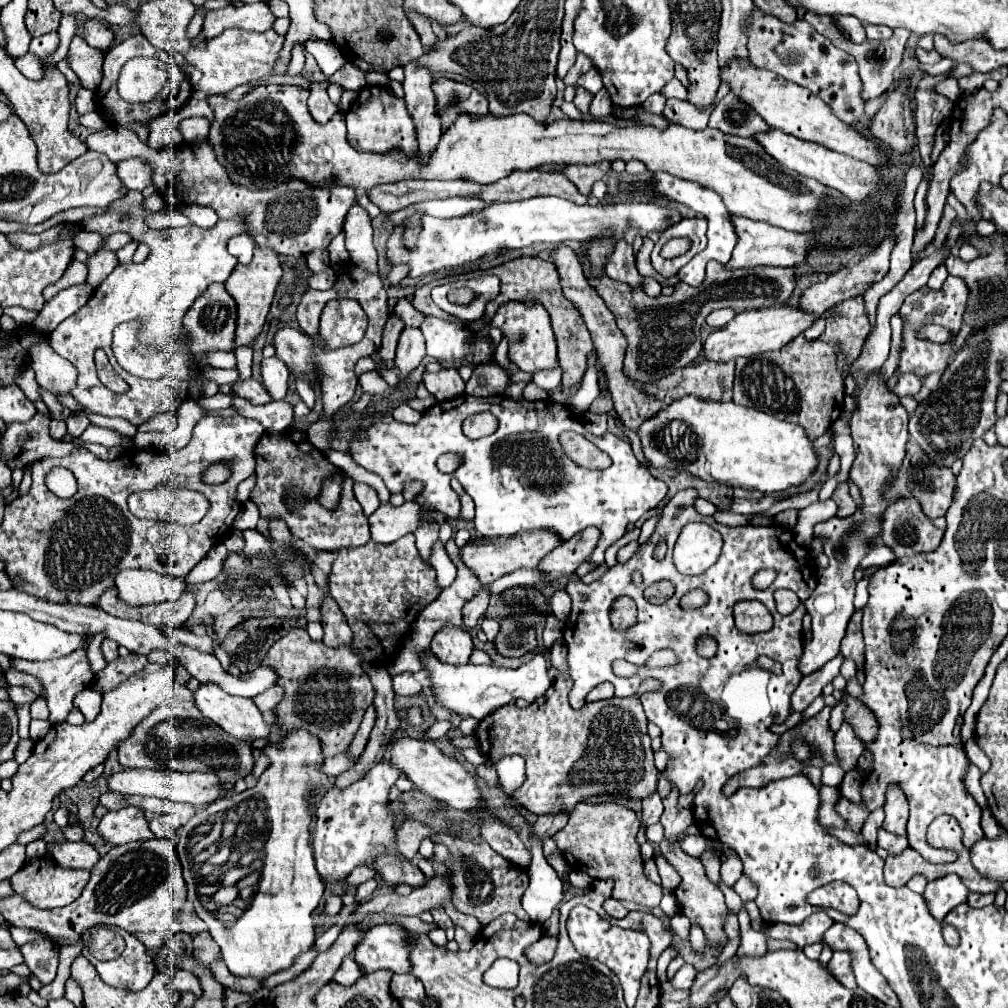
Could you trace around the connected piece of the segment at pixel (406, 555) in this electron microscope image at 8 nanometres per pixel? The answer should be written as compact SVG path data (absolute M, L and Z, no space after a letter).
M412 534L392 544L368 540L364 546L338 550L328 586L354 632L352 644L330 648L324 642L314 642L306 630L294 628L276 640L260 662L276 670L276 684L284 688L282 700L272 710L276 726L284 734L294 730L310 732L320 740L324 758L342 754L348 748L366 708L374 704L376 690L366 678L362 662L390 666L400 652L404 634L412 630L418 614L442 592L436 584L434 568L420 558Z

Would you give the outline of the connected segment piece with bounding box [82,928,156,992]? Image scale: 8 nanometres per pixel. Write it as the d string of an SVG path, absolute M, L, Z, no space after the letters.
M116 928L124 940L126 940L126 950L122 952L120 958L112 960L112 962L100 962L96 960L88 948L82 950L82 954L94 964L94 968L98 970L100 978L116 988L126 988L126 990L144 990L150 980L156 974L156 966L152 956L146 952L146 946L130 932Z

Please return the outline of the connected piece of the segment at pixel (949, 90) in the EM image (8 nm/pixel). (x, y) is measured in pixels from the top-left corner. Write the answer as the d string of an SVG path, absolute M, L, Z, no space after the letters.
M944 78L942 82L938 82L938 84L934 86L934 92L938 92L938 94L944 94L948 100L956 102L956 100L960 98L958 80L954 80L954 78Z

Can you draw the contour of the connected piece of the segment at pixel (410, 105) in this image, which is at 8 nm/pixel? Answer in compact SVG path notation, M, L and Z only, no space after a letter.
M414 62L406 64L404 72L406 72L406 80L402 86L404 86L406 110L414 120L420 162L426 164L432 150L436 150L438 140L440 140L440 118L434 110L436 98L432 96L434 78L430 72L416 68Z

